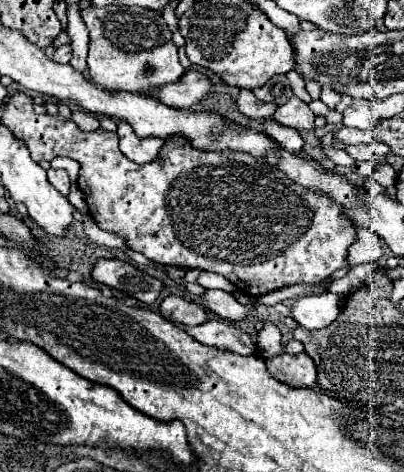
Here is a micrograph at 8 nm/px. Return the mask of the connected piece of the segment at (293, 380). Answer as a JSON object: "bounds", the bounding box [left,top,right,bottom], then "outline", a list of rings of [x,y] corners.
{"bounds":[264,353,316,387],"outline":[[[280,353],[276,357],[264,359],[272,377],[292,387],[312,387],[316,385],[316,367],[306,353],[288,355]]]}

